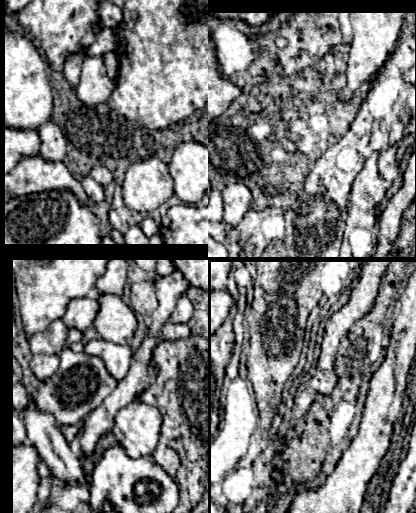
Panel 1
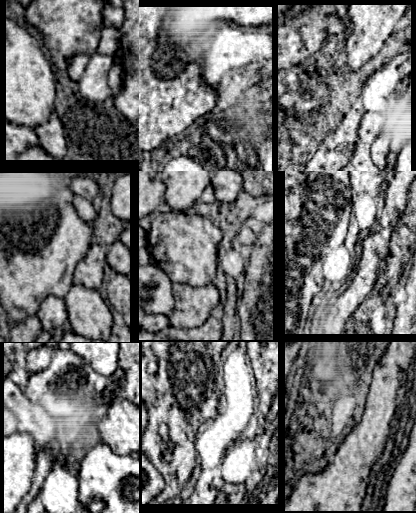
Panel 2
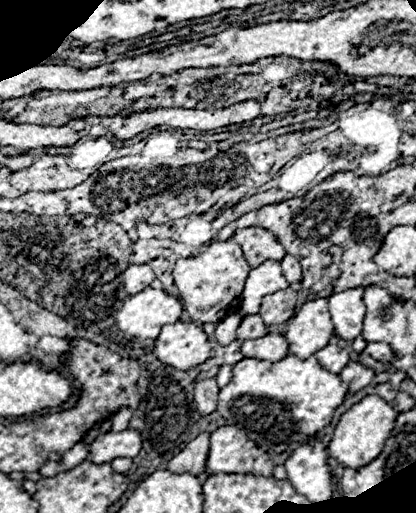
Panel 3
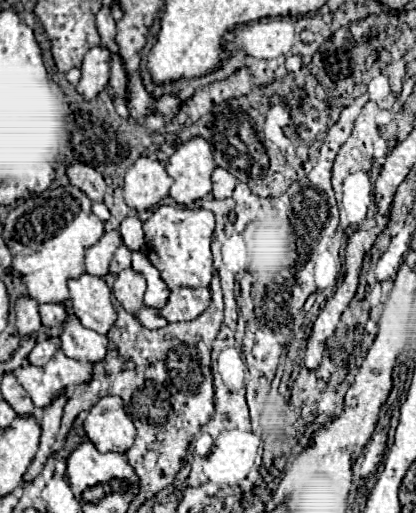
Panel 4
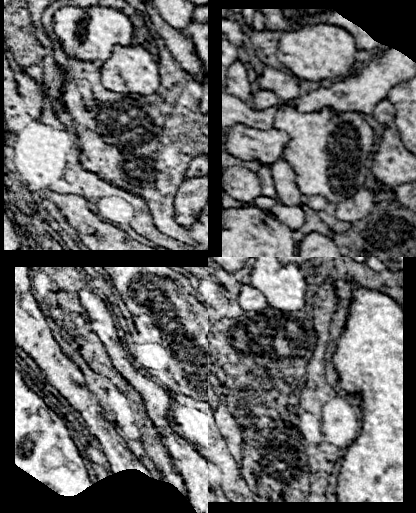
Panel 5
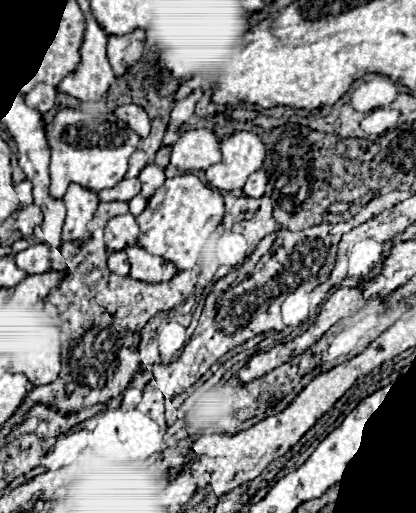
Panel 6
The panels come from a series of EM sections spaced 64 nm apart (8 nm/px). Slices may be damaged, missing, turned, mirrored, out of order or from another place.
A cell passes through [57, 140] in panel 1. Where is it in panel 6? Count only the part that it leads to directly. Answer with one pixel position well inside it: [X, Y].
[123, 52]

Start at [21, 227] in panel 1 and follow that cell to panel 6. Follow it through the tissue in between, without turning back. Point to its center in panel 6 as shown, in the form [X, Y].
[86, 150]

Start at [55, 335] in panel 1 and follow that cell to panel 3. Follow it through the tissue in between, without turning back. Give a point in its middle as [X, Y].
[356, 376]

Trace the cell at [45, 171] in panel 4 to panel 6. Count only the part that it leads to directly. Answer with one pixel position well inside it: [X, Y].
[93, 78]

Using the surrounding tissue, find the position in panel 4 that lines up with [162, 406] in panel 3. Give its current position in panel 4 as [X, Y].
[103, 141]

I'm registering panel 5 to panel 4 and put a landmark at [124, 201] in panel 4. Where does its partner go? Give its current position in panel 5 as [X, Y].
[315, 226]

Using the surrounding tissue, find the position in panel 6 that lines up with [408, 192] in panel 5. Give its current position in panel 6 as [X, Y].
[119, 68]

